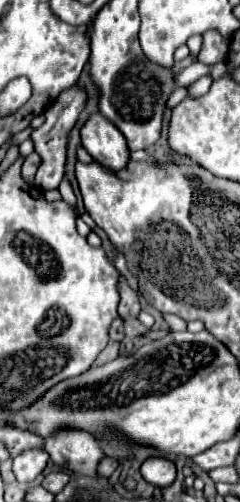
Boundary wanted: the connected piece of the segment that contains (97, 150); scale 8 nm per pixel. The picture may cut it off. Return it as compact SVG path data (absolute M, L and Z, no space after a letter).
M94 112L80 128L82 146L90 152L96 162L110 170L120 170L130 160L130 152L122 132L106 120L100 112Z

